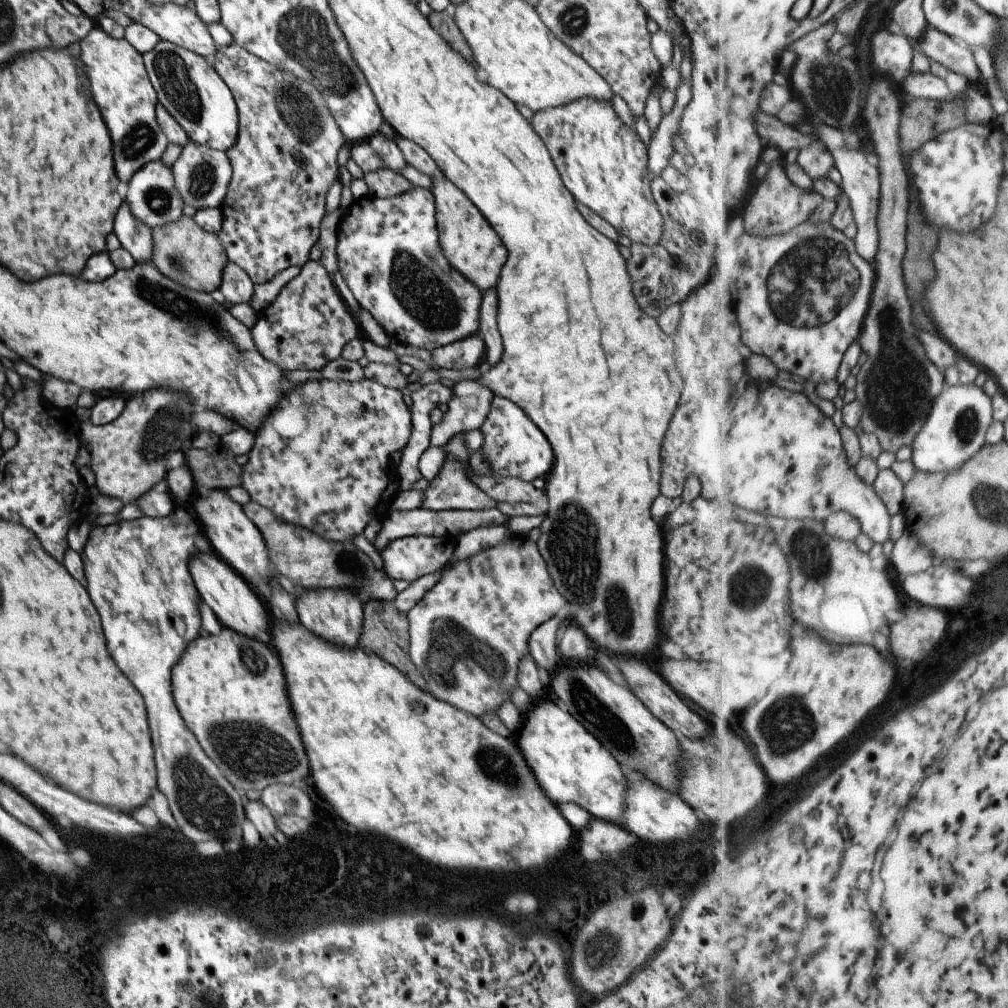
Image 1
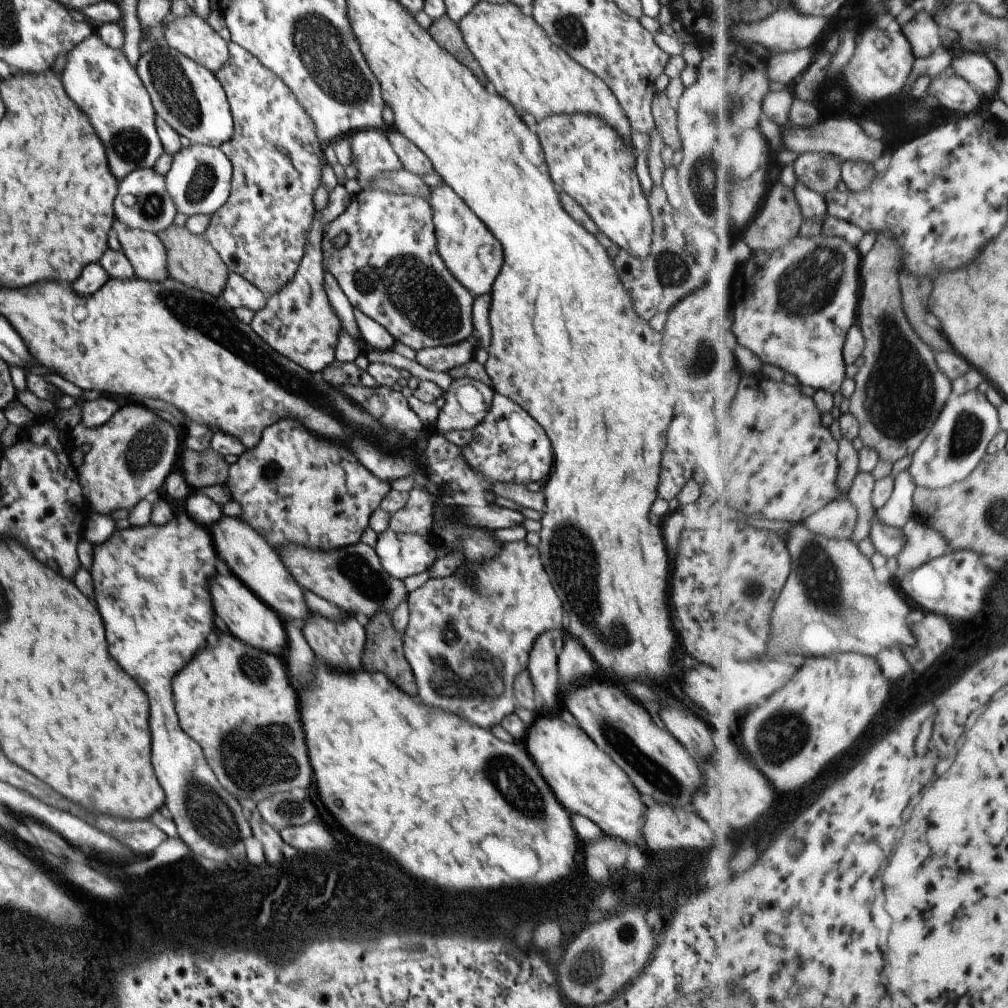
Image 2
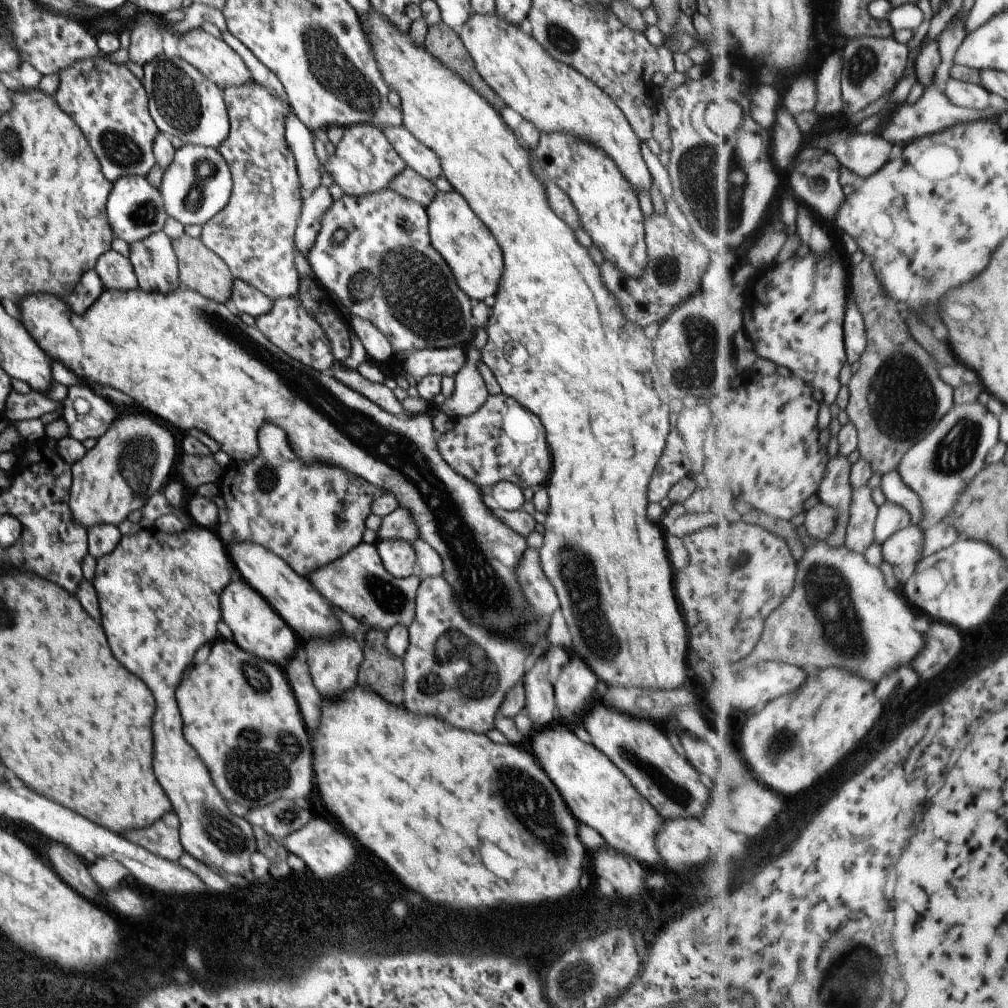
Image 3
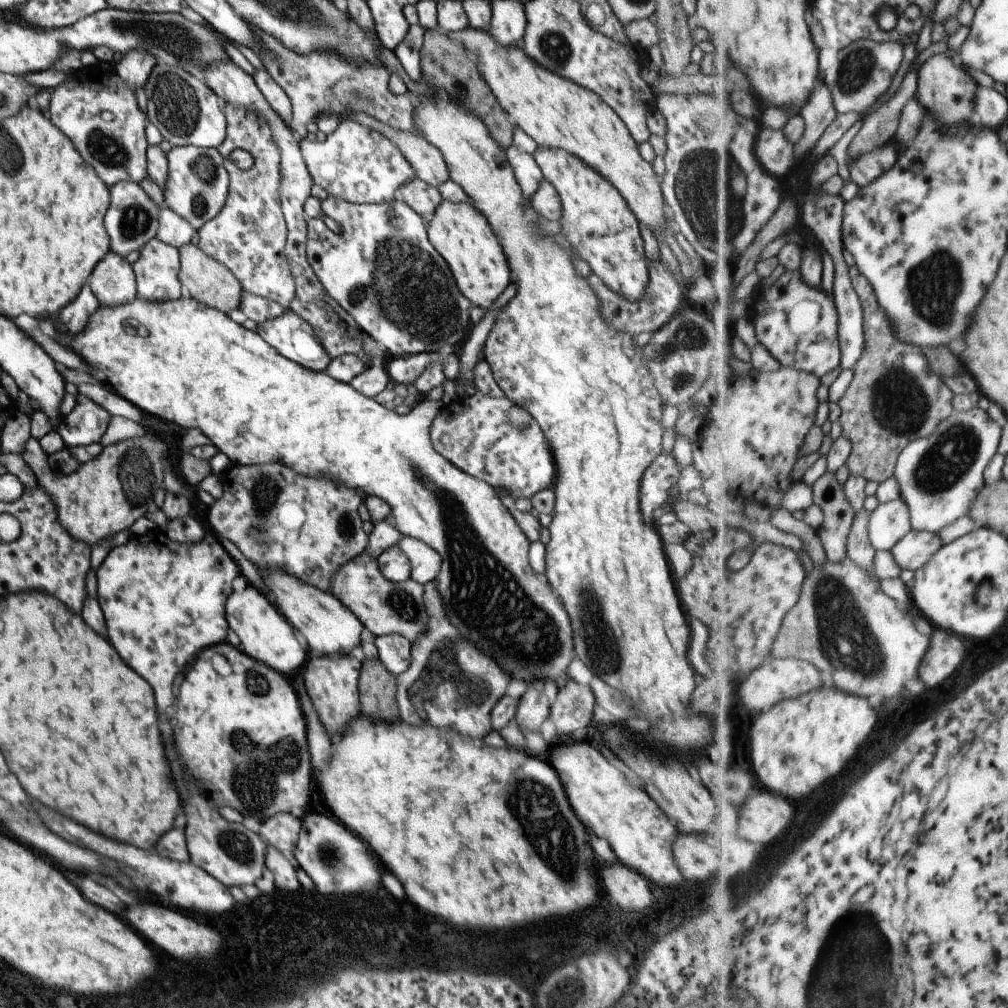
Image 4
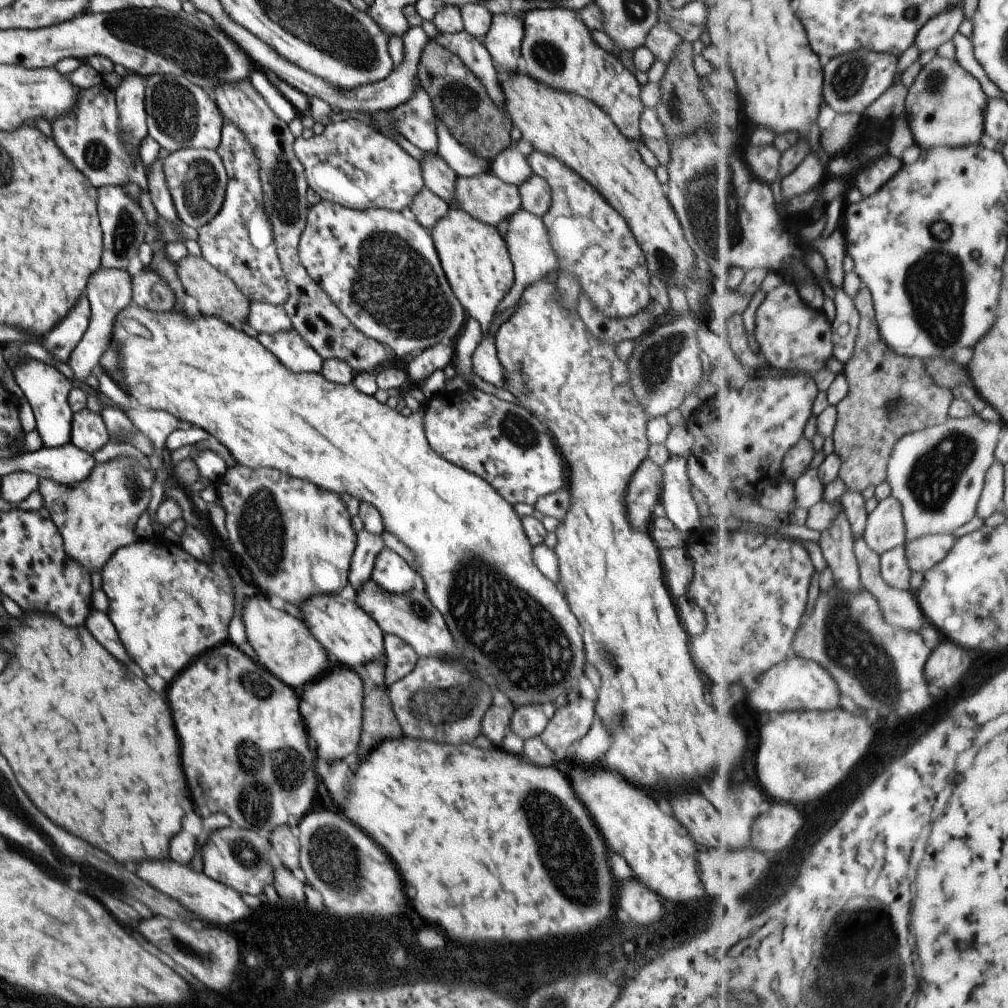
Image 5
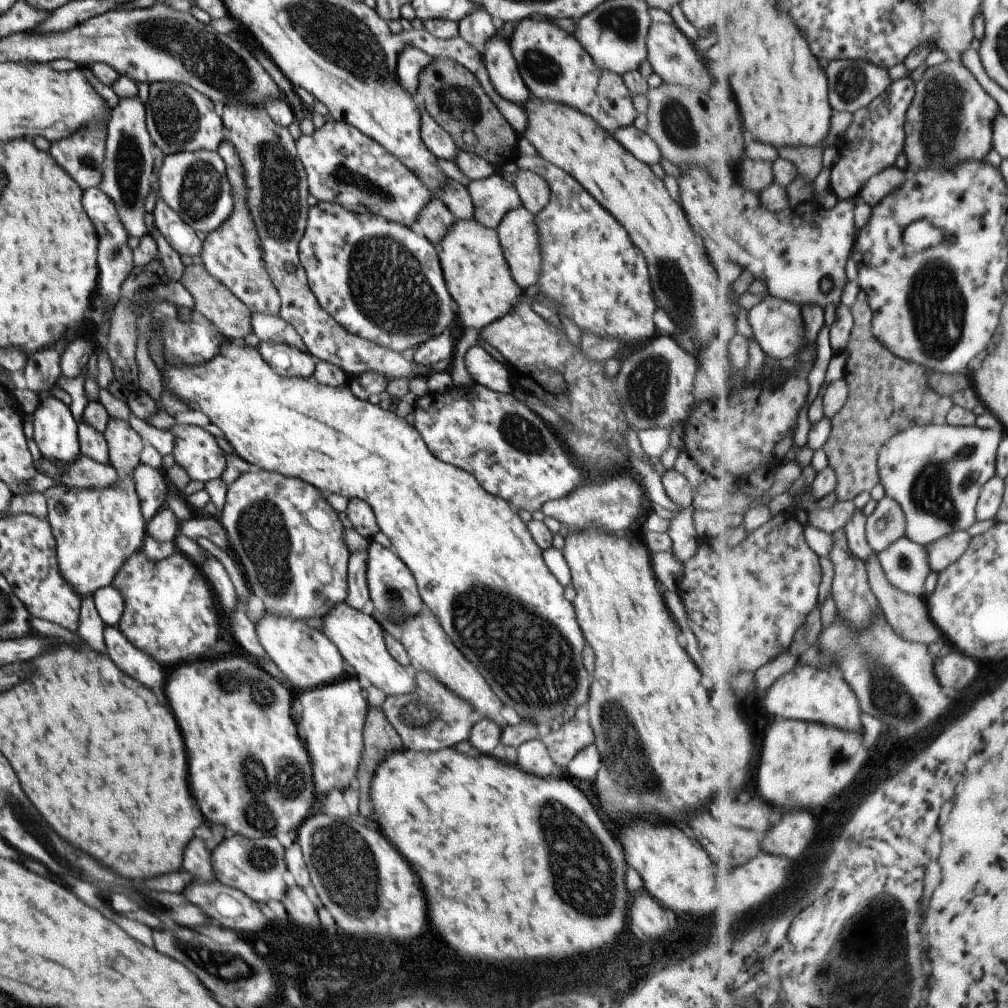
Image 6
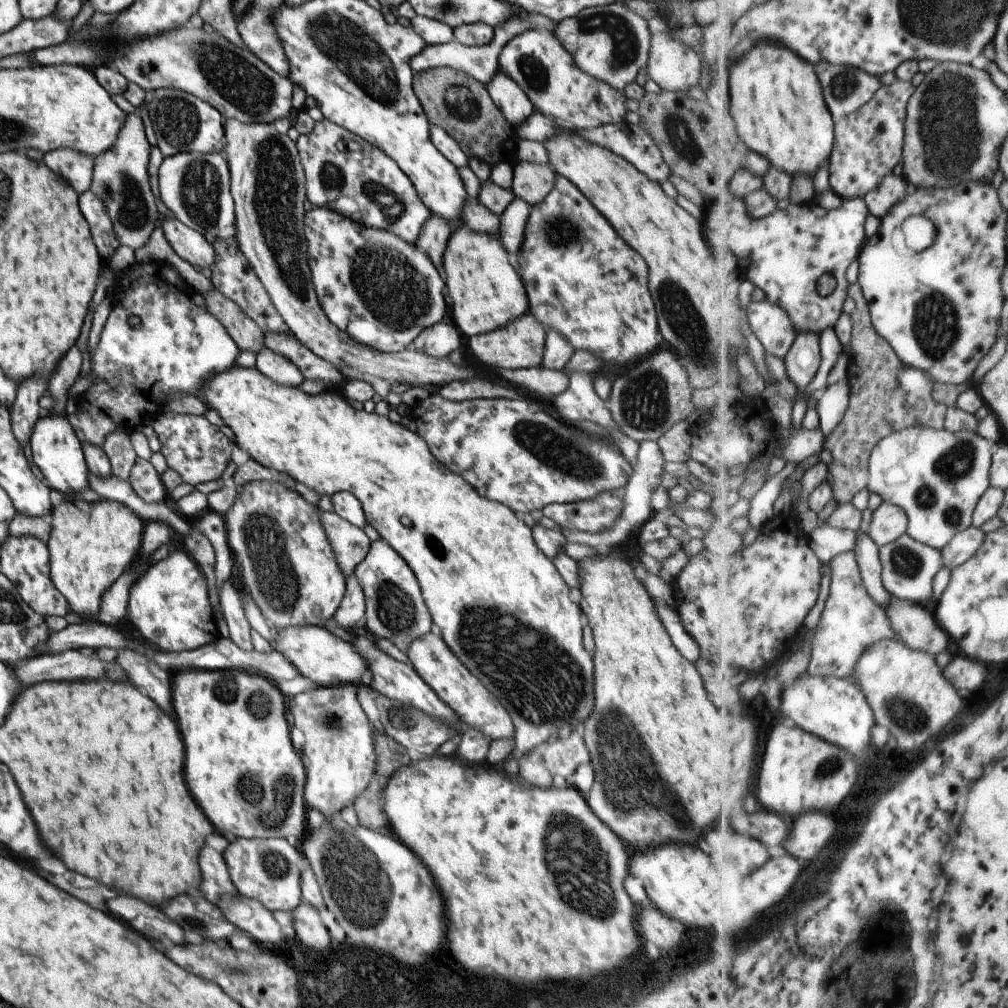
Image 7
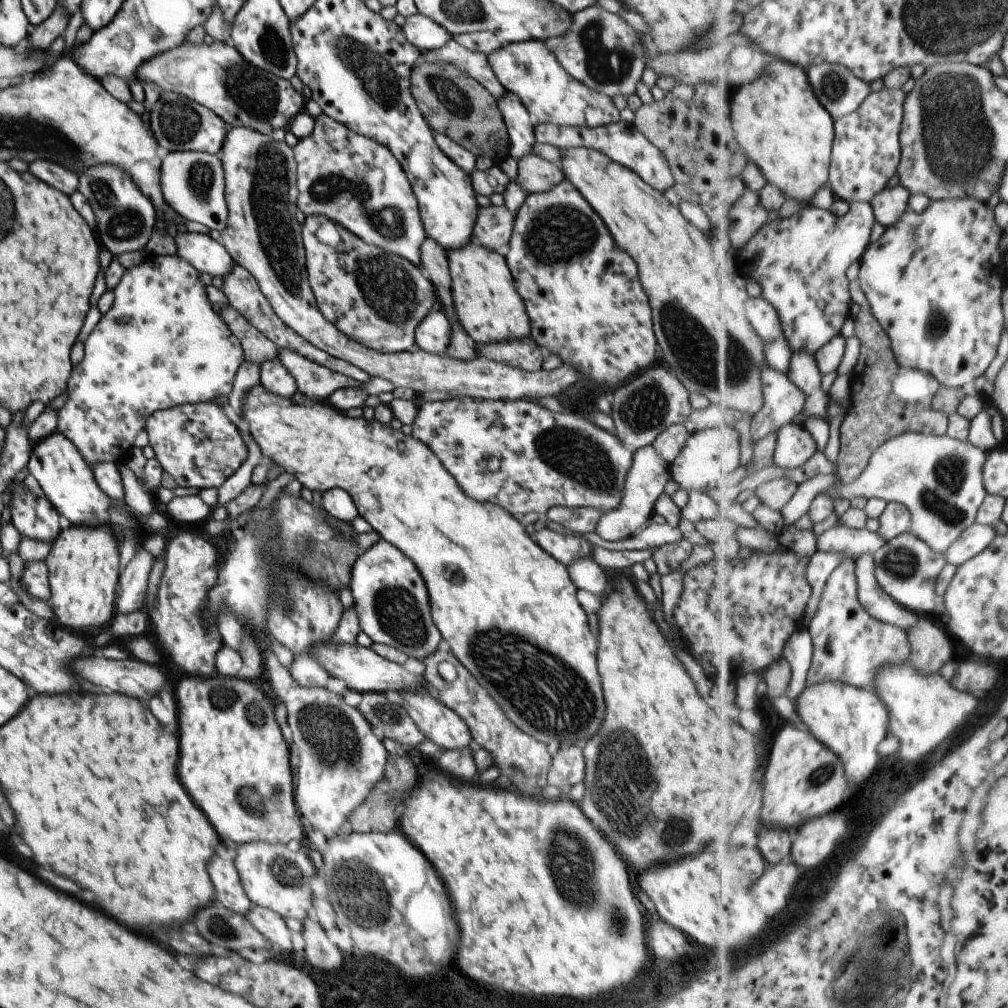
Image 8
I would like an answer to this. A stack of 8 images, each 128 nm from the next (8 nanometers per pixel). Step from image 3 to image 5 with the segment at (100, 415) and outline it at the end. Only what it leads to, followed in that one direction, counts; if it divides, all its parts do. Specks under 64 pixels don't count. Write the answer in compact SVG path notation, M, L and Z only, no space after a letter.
M87 408L72 413L69 442L90 455L107 444L108 434L100 414L93 414Z

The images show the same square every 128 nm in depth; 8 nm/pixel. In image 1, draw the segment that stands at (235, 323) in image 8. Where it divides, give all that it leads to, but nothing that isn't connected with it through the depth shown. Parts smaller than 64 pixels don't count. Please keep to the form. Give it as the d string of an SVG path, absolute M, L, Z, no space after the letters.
M181 215L177 220L152 228L151 258L163 275L195 292L210 293L221 284L221 274L228 262L215 232L204 231L193 218Z

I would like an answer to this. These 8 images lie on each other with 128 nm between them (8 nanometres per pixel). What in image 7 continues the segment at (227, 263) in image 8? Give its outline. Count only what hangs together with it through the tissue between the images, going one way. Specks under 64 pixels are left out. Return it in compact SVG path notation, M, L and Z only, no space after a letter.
M164 216L160 222L167 244L179 258L186 260L191 266L195 264L199 268L211 268L215 252L202 234L187 228L177 218Z

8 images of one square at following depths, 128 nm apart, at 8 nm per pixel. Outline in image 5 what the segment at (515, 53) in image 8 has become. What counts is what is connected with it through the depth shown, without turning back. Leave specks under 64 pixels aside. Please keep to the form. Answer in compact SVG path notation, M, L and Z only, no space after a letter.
M549 8L529 10L523 20L520 46L520 69L529 78L543 82L553 90L579 94L599 106L615 124L615 128L631 141L643 139L639 132L639 114L643 104L639 100L641 86L621 61L593 41L586 26L576 18L577 10Z

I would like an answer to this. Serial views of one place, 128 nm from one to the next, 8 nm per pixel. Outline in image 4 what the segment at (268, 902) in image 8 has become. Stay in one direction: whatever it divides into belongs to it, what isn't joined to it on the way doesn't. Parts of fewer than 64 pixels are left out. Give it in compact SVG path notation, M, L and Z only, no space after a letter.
M183 780L183 786L177 790L179 796L187 800L183 806L186 820L183 834L191 862L224 887L253 884L263 872L266 844L242 823L229 822L219 815L217 809L211 808L205 800L205 792L199 794L199 786L195 782Z

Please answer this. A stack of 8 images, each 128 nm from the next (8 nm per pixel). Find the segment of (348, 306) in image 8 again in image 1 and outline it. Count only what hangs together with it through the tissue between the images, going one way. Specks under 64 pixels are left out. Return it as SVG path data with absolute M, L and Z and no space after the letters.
M413 187L391 198L364 195L353 200L340 219L335 256L336 269L358 306L371 314L393 342L430 351L477 334L481 292L445 260L435 228L434 196L429 189Z

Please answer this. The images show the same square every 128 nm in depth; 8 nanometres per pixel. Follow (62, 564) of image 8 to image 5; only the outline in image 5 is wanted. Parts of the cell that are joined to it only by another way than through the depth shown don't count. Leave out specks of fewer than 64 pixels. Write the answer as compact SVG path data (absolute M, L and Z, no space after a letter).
M120 456L96 463L91 474L72 486L65 486L37 477L37 490L42 496L49 518L58 528L65 554L87 572L99 572L117 548L123 548L137 539L136 520L147 508L151 499L154 468L148 459L139 464L132 458Z

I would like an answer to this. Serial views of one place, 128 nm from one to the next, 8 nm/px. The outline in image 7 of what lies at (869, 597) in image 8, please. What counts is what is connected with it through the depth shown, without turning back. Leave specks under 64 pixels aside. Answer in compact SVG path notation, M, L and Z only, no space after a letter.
M857 531L856 558L861 568L863 582L869 590L869 596L883 608L889 610L892 594L885 588L882 579L882 562L880 559L880 546L869 536L867 531Z

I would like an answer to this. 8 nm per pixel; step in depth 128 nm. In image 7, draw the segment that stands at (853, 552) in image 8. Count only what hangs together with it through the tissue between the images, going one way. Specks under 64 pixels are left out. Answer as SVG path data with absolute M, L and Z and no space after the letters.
M822 524L810 532L808 540L817 558L822 563L831 564L839 554L855 551L857 531Z

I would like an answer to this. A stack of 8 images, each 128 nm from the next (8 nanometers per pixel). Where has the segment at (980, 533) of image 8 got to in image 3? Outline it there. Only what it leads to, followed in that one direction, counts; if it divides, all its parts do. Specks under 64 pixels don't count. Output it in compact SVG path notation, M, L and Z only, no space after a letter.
M911 525L895 532L887 542L881 545L883 558L890 565L903 566L903 564L917 565L923 559L923 546L925 534L919 525Z

